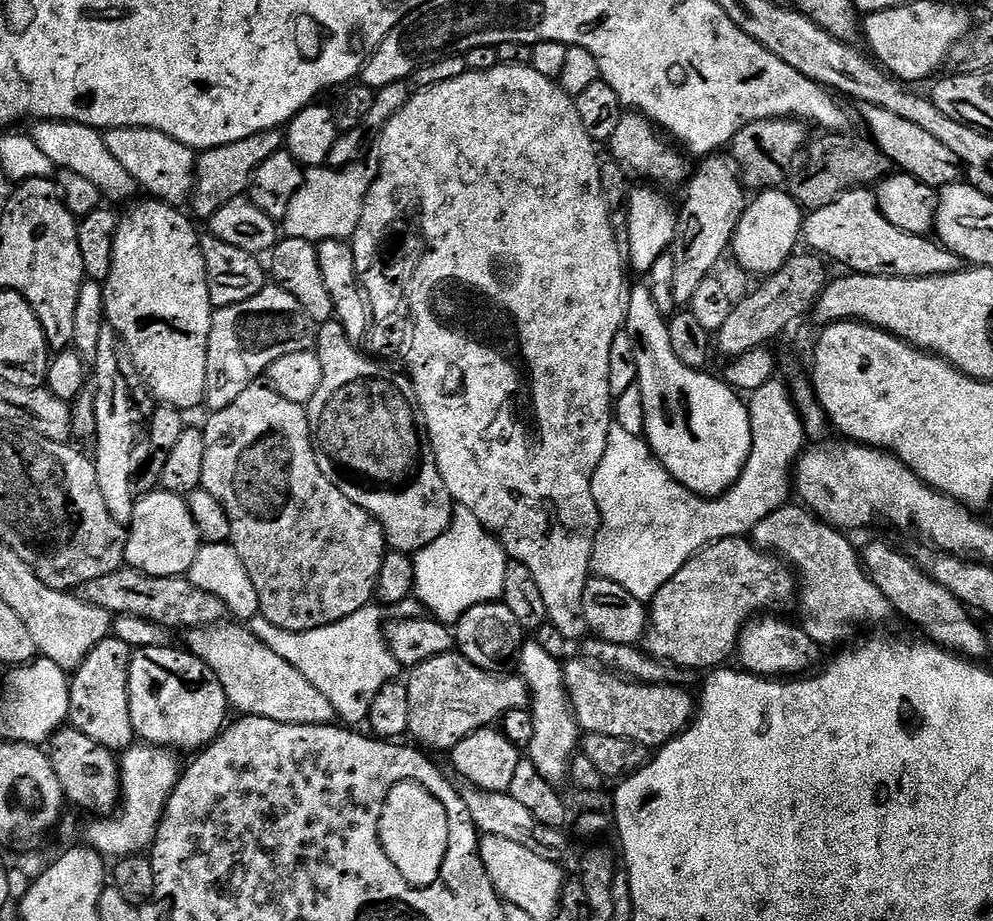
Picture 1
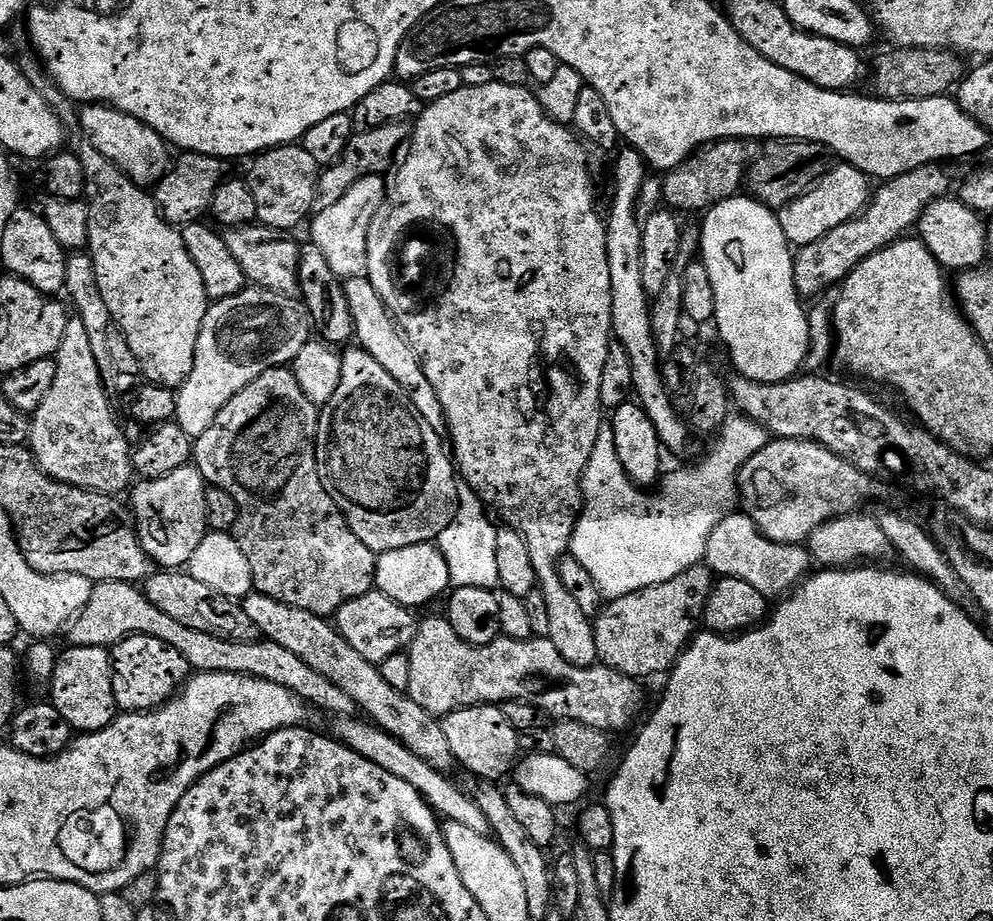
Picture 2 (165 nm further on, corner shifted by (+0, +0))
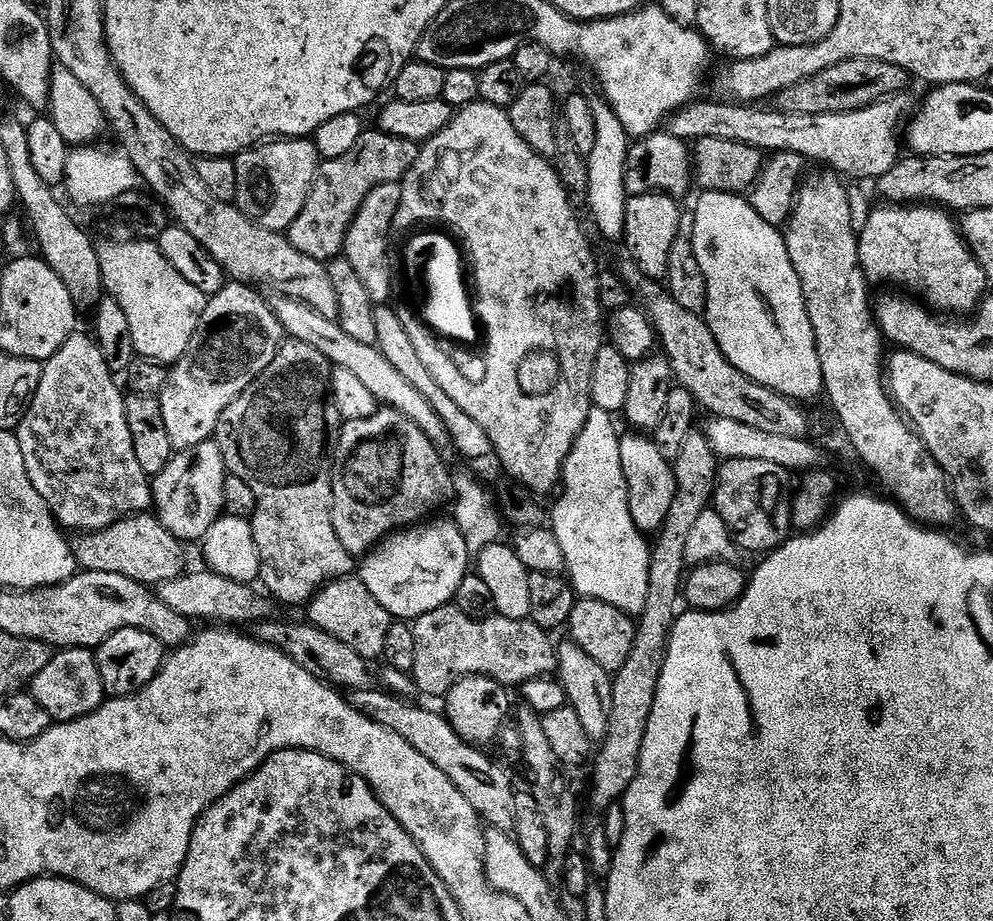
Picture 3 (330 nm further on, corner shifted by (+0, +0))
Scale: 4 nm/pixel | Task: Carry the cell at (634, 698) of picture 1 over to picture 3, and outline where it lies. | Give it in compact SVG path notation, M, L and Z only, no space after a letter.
M451 603L416 617L412 629L414 666L410 679L416 683L418 691L428 696L447 697L448 691L467 676L485 676L505 686L519 686L535 676L557 671L557 645L551 644L549 633L529 618L512 621L493 614L485 620L475 620Z

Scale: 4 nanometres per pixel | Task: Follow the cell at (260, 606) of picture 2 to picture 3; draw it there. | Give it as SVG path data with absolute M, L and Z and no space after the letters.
M186 570L178 578L170 578L159 584L160 600L166 602L166 606L170 606L170 610L182 614L189 622L212 620L208 622L223 622L228 626L244 626L240 624L246 623L247 620L259 622L267 620L273 615L273 601L263 595L260 597L255 592L257 589L253 585L234 582L230 578L211 570L203 571Z

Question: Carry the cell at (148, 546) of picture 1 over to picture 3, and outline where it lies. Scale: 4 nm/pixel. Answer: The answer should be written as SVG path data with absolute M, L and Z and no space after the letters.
M215 439L204 440L198 446L177 451L169 463L151 481L155 515L181 542L203 541L204 536L224 512L222 486L226 469L220 447Z

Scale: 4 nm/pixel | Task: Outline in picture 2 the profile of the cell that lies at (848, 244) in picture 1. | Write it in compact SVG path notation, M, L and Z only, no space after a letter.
M840 162L837 168L829 167L808 191L803 192L797 200L789 200L783 208L779 209L778 215L780 217L780 225L782 226L782 234L786 234L789 245L801 248L810 242L818 242L818 238L822 238L822 234L834 230L834 226L842 226L842 222L859 216L868 207L870 199L868 184L870 184L870 177L860 168L854 167L853 164Z

